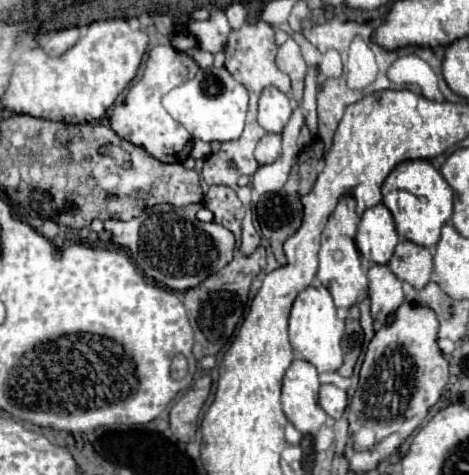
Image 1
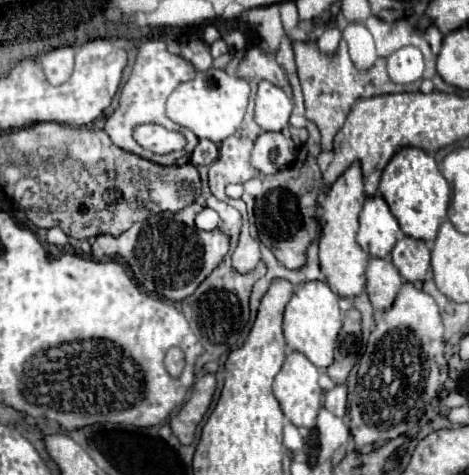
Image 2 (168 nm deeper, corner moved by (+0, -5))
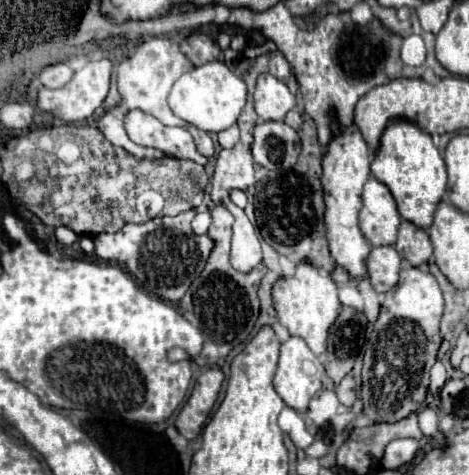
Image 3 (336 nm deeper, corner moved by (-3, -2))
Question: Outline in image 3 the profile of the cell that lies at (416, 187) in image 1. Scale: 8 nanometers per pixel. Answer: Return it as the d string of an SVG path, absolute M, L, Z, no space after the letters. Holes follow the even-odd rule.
M391 118L379 138L379 146L371 162L371 172L379 182L389 186L403 220L411 220L413 224L419 224L419 228L431 226L435 208L439 200L445 198L447 170L443 156L425 130L407 118Z

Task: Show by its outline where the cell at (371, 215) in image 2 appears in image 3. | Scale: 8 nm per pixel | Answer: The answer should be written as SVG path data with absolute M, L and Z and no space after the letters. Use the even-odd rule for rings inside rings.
M369 178L363 186L361 200L363 208L359 212L359 224L363 236L373 246L391 246L395 242L401 216L389 188L379 180Z

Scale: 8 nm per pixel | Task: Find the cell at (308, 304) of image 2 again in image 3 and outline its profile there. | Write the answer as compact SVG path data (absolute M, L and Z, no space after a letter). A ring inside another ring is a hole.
M299 262L295 274L289 278L279 278L273 284L273 308L277 312L279 322L289 330L291 336L299 336L307 342L307 346L315 354L323 354L327 346L327 332L329 326L335 322L341 302L337 298L337 284L331 278L331 272L323 268L315 268L309 262Z

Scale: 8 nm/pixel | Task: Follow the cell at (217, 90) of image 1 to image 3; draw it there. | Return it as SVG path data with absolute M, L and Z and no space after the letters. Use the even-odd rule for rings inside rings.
M211 60L207 64L195 66L193 70L185 72L171 88L169 106L175 116L183 118L185 122L197 126L205 132L221 132L237 122L243 104L247 100L247 86L245 82L235 76L223 62Z

